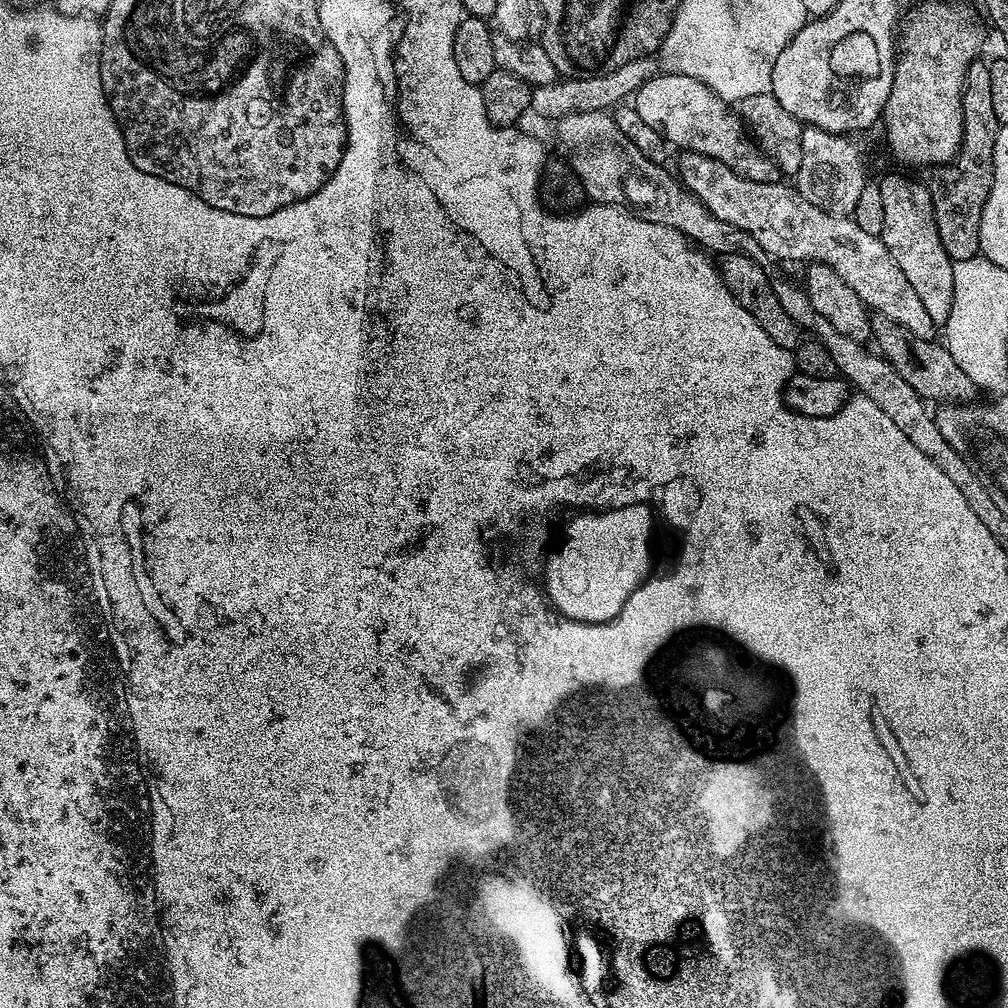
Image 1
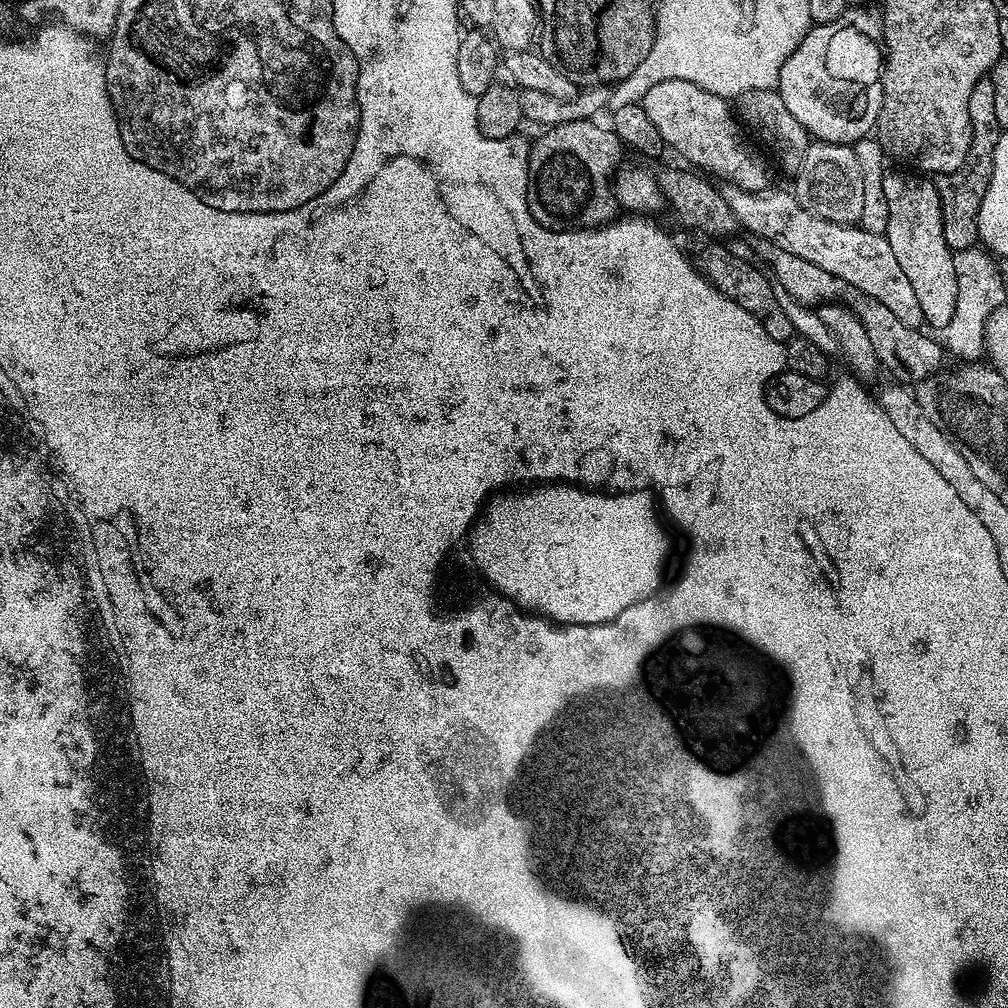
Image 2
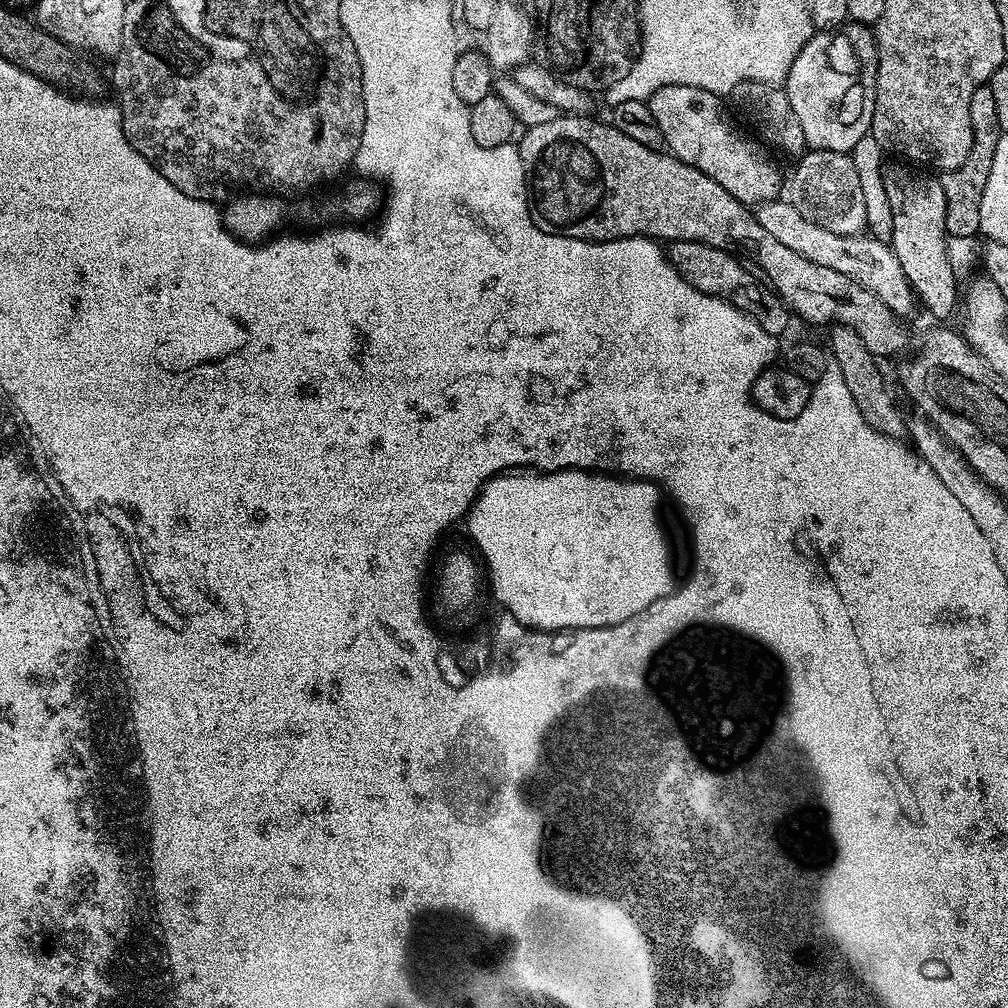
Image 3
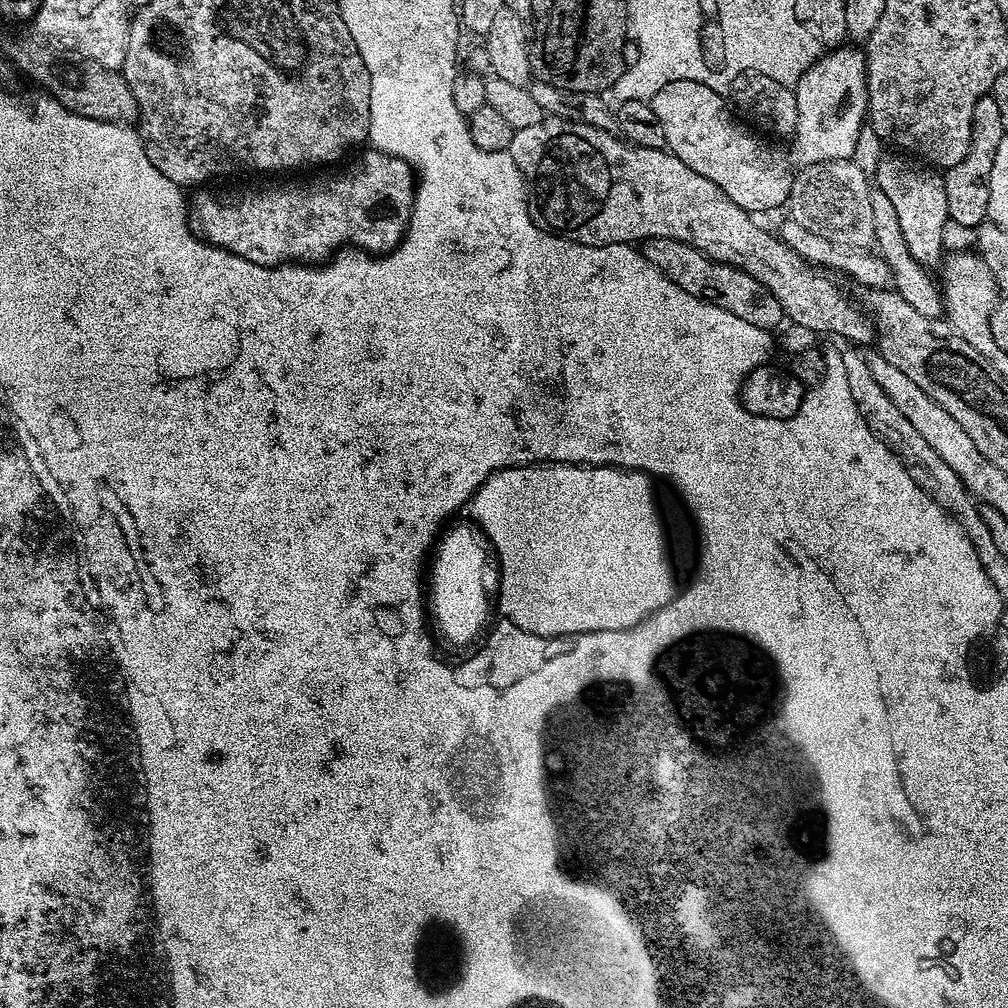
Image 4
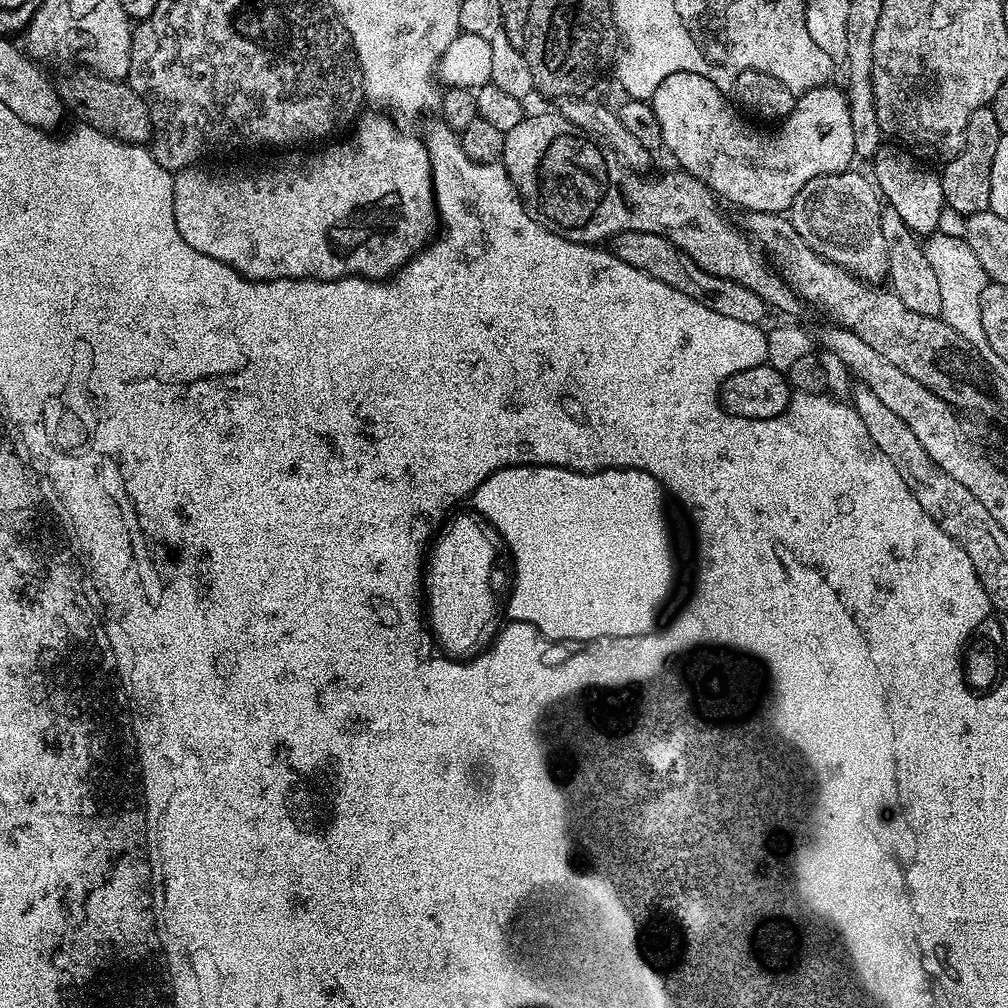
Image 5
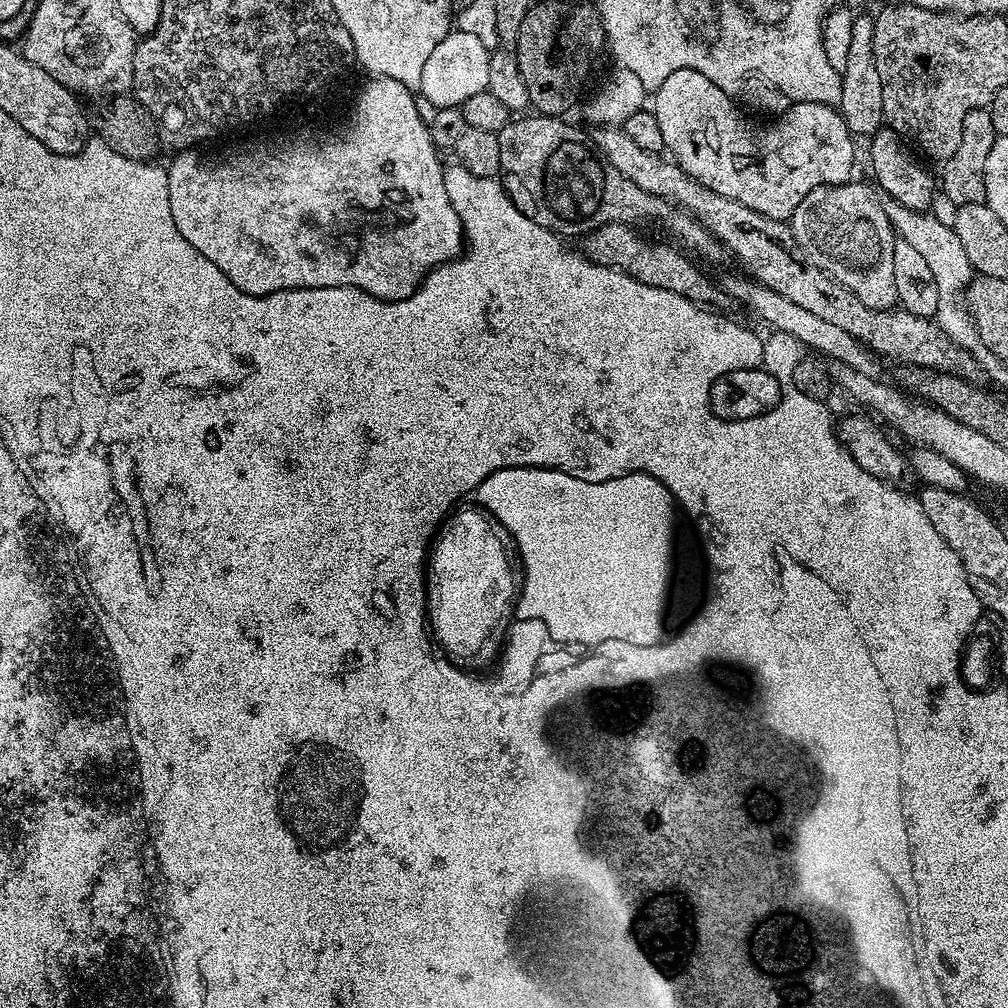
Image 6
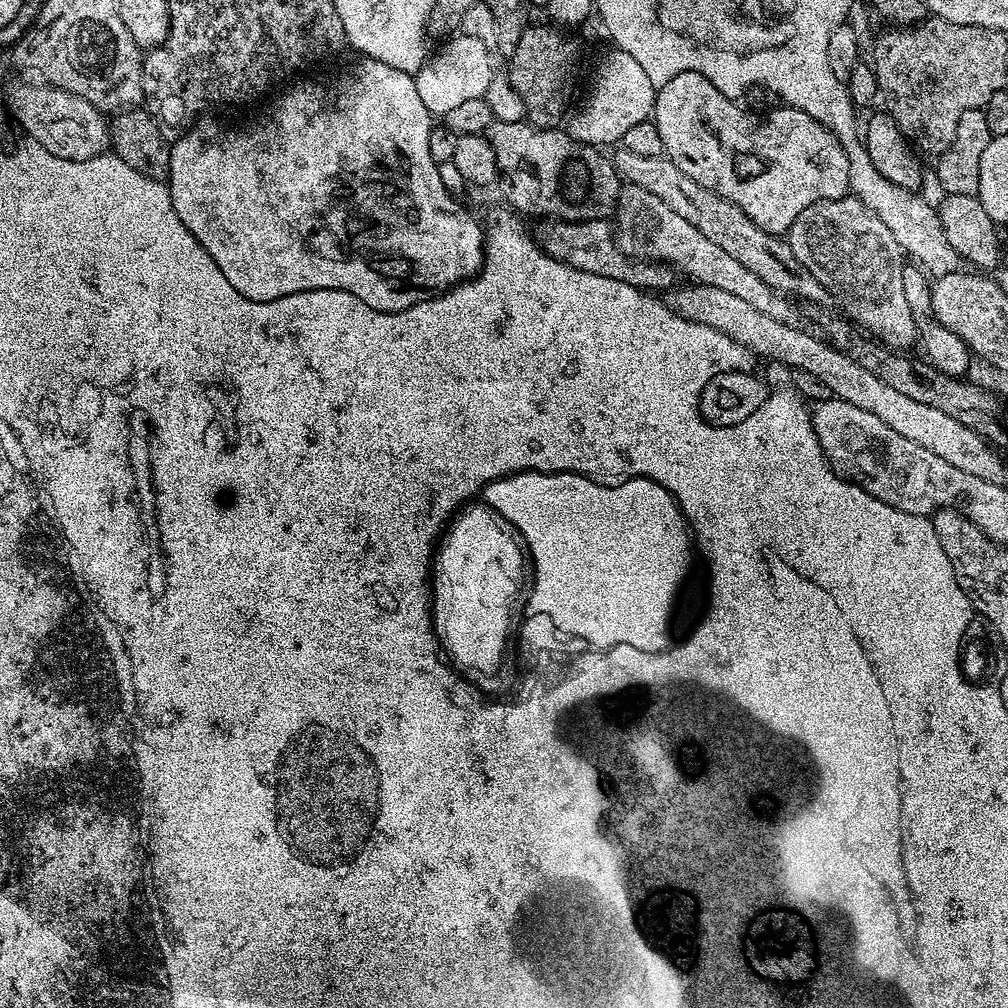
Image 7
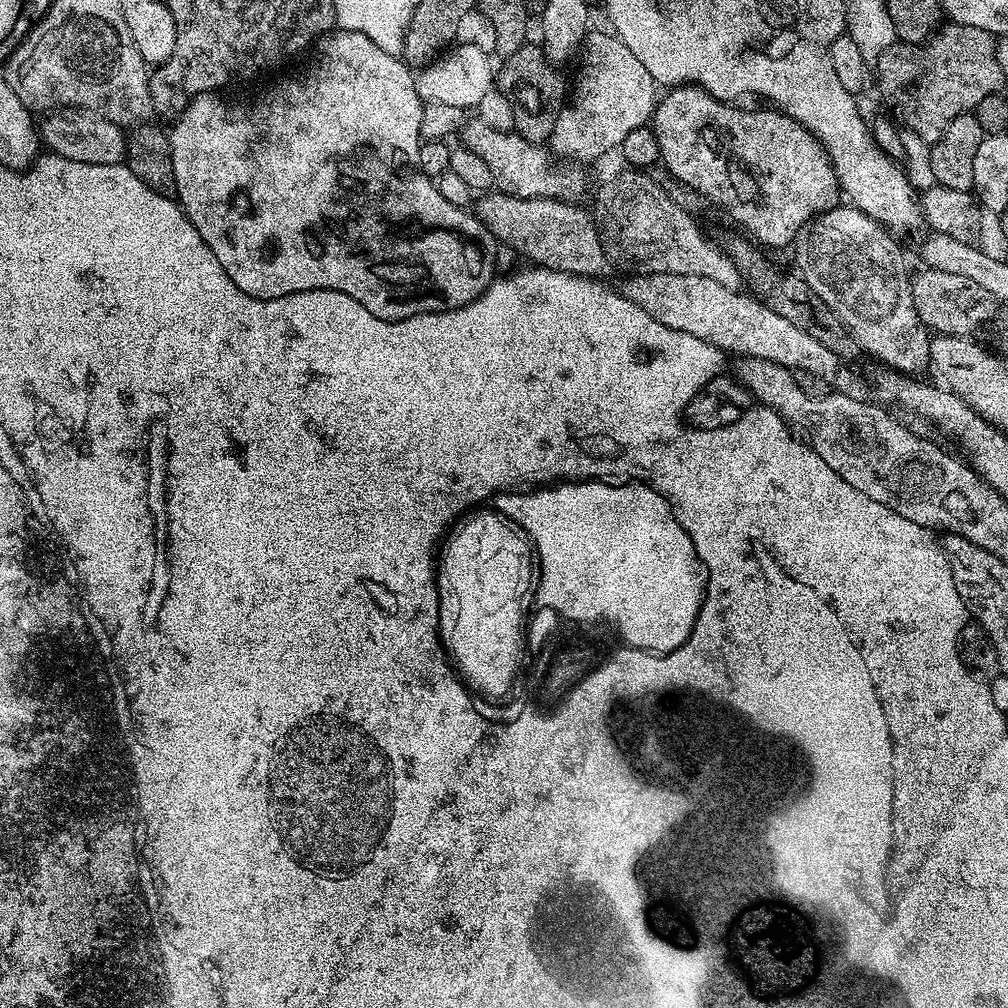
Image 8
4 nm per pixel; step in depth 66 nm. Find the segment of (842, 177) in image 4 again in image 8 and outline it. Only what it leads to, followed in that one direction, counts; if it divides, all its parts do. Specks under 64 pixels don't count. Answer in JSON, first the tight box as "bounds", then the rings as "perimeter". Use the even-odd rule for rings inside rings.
{"bounds":[794,206,932,374],"perimeter":[[[841,206],[812,217],[802,226],[794,241],[796,264],[806,286],[838,314],[865,353],[881,360],[885,369],[920,374],[932,363],[932,339],[914,310],[910,271],[895,239],[899,240],[862,210]]]}

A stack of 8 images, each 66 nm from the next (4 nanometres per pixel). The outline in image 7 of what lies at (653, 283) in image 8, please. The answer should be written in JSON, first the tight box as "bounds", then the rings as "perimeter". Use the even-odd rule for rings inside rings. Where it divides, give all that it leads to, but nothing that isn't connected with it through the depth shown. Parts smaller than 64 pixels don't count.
{"bounds":[666,282,1005,483],"perimeter":[[[695,282],[682,284],[673,287],[666,296],[668,307],[673,308],[682,318],[690,322],[702,322],[714,330],[722,330],[722,334],[746,346],[758,358],[764,359],[765,356],[768,360],[785,364],[788,370],[800,369],[814,374],[819,382],[828,387],[835,399],[850,402],[850,406],[859,406],[862,410],[870,410],[870,414],[878,414],[878,418],[882,418],[890,430],[898,430],[902,438],[910,438],[910,442],[918,442],[918,446],[926,446],[926,450],[938,454],[938,458],[950,462],[950,466],[958,466],[958,470],[966,470],[966,474],[974,474],[974,478],[986,478],[986,482],[1005,483],[1005,457],[983,436],[970,430],[970,426],[962,426],[958,418],[950,418],[950,414],[942,414],[942,410],[926,406],[926,402],[914,402],[914,398],[906,398],[906,394],[886,386],[886,382],[874,378],[870,370],[858,366],[854,358],[846,358],[846,354],[839,352],[830,342],[802,332],[801,327],[775,321],[770,318],[770,314],[754,310],[754,306],[748,305],[743,298],[737,298],[726,290],[718,290],[718,286]]]}

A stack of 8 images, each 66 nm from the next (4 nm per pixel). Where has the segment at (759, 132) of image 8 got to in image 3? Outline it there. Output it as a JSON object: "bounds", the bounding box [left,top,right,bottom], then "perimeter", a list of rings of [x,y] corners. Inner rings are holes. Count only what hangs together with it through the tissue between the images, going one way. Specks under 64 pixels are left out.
{"bounds":[647,22,876,206],"perimeter":[[[848,22],[835,30],[820,30],[806,42],[806,46],[800,51],[798,61],[800,72],[800,100],[799,96],[793,99],[794,114],[798,114],[798,122],[802,122],[802,134],[806,134],[806,145],[809,149],[822,152],[846,152],[851,153],[854,146],[858,146],[858,138],[869,135],[872,119],[874,118],[874,98],[876,97],[876,37],[873,29],[867,24]],[[678,84],[662,86],[662,90],[655,92],[647,103],[650,106],[650,114],[654,114],[654,122],[658,122],[662,130],[662,138],[666,143],[667,151],[682,162],[702,170],[702,174],[714,178],[714,182],[718,182],[718,186],[722,186],[722,190],[730,190],[730,194],[734,194],[734,198],[738,198],[738,202],[749,206],[759,206],[768,203],[769,200],[777,199],[781,195],[780,172],[772,165],[771,158],[767,156],[769,153],[751,135],[748,137],[743,136],[740,132],[735,132],[728,125],[726,117],[716,116],[716,107],[722,104],[721,97],[707,92],[698,84]]]}

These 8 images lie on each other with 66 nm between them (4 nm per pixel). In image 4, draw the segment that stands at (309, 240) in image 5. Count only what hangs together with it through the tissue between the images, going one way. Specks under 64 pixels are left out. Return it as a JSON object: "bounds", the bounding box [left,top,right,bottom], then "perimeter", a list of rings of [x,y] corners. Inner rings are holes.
{"bounds":[190,150,414,268],"perimeter":[[[375,150],[369,153],[357,168],[350,169],[345,176],[337,180],[324,180],[321,184],[244,188],[241,192],[197,191],[196,201],[190,204],[190,227],[216,248],[225,248],[227,252],[233,252],[263,268],[293,262],[324,262],[345,246],[359,248],[362,252],[387,254],[404,237],[412,213],[414,173],[405,160]]]}

